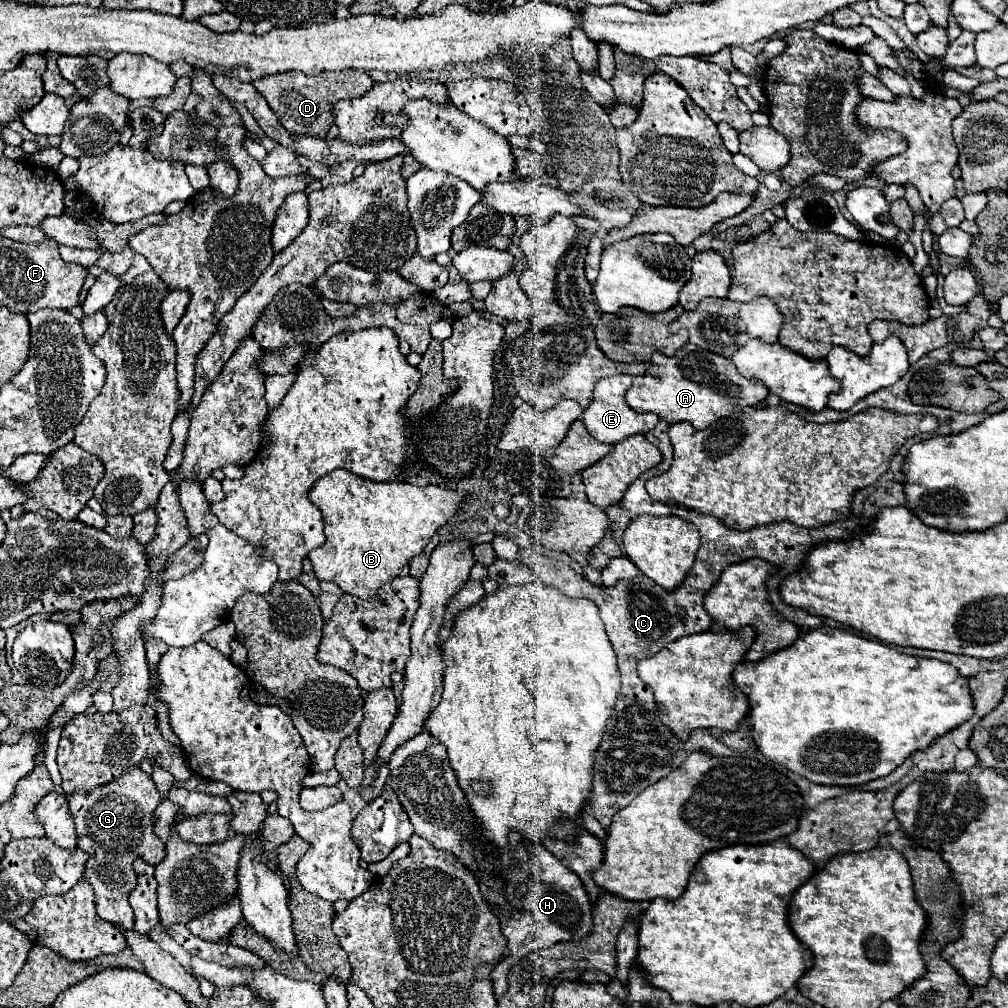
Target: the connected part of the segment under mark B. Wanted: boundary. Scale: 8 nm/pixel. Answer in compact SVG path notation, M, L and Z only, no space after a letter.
M346 470L322 476L310 490L310 500L322 510L326 534L326 544L308 554L316 578L334 582L346 594L362 600L374 598L378 588L396 578L442 526L456 520L458 506L466 496L436 485L420 488L402 480L368 482Z

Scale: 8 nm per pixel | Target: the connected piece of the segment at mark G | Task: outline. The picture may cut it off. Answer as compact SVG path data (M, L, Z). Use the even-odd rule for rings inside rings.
M138 766L128 768L124 776L112 780L112 784L104 784L104 788L72 792L70 796L78 848L84 848L90 856L84 878L94 888L98 916L120 930L134 930L134 914L128 896L136 888L138 874L132 864L140 858L156 866L164 858L164 842L154 834L154 810L160 800L162 794L156 790L156 784Z

